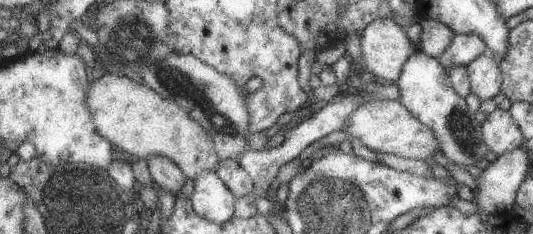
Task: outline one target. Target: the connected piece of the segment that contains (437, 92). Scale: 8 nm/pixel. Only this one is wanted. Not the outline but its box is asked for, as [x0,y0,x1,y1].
[395,51,489,167]

